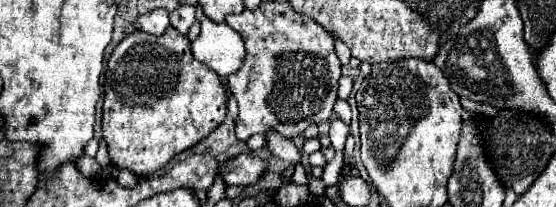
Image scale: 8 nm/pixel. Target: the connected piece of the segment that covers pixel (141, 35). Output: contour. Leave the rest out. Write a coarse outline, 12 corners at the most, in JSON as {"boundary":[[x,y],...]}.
{"boundary":[[172,25],[108,59],[116,167],[162,169],[224,121],[220,77]]}

